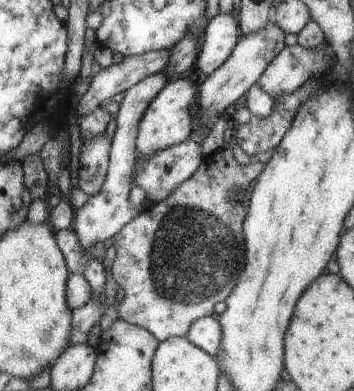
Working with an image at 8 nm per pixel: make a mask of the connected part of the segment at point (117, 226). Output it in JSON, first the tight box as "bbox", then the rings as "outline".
{"bbox":[71,71,166,255],"outline":[[[159,71],[143,78],[143,80],[139,80],[137,84],[133,84],[131,88],[124,92],[123,100],[119,103],[119,110],[117,110],[117,114],[114,117],[117,128],[115,128],[115,132],[110,138],[107,173],[105,180],[103,180],[103,185],[97,194],[87,198],[85,206],[74,210],[71,226],[75,236],[77,236],[79,250],[83,254],[87,255],[89,248],[93,244],[107,244],[111,237],[115,236],[127,222],[130,222],[142,210],[140,204],[137,204],[135,208],[131,208],[129,200],[127,200],[127,196],[129,196],[133,186],[132,171],[135,159],[135,138],[143,112],[145,112],[147,106],[153,101],[153,98],[166,82],[165,76]]]}

